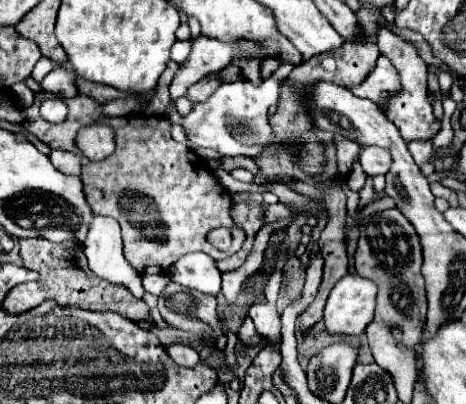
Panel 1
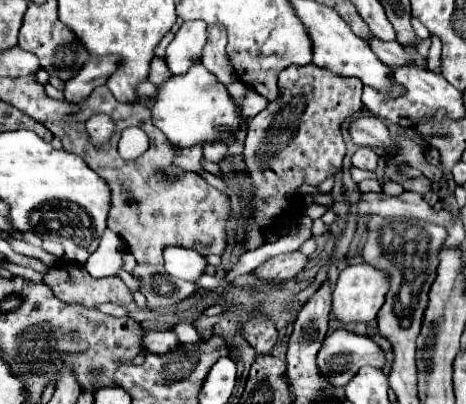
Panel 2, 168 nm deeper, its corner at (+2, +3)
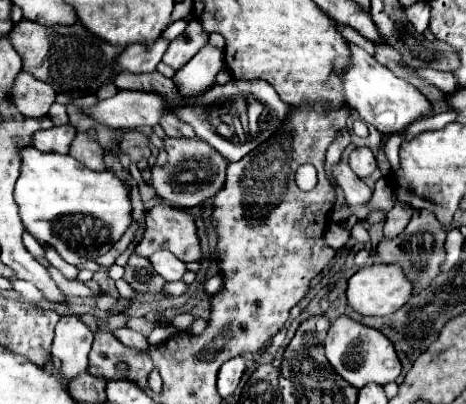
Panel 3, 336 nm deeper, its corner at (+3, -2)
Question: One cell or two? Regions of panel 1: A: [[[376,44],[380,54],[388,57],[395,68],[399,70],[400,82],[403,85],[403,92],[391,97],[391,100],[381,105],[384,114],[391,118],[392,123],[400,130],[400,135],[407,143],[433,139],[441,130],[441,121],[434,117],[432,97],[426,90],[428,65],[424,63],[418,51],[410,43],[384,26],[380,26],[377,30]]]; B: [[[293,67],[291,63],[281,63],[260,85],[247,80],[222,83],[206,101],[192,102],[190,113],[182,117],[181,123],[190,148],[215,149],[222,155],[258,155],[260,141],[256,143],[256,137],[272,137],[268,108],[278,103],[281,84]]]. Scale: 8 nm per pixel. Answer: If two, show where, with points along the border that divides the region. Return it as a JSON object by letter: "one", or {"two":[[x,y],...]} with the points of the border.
{"A":"one","B":"one"}

